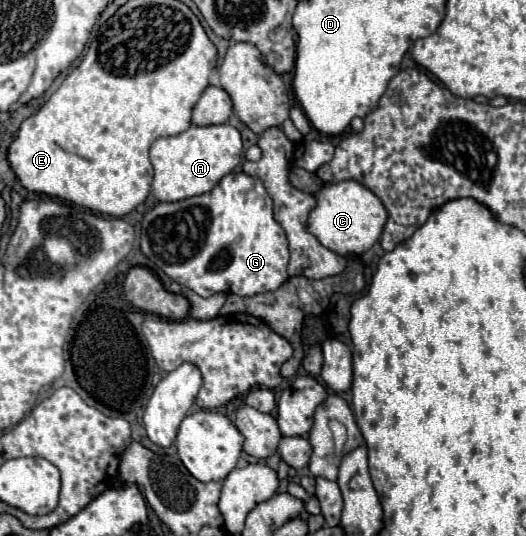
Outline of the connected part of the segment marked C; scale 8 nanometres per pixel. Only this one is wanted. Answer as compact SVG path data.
M343 180L343 182L337 182L337 184L323 184L319 192L315 192L315 208L309 212L309 218L307 218L307 230L325 246L325 248L331 248L333 252L341 254L341 256L359 256L363 254L365 250L369 250L379 238L381 238L381 232L383 232L383 226L387 222L387 210L385 206L381 204L381 200L369 190L365 188L361 182L357 180Z

